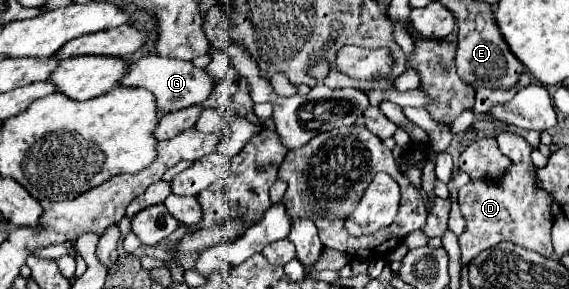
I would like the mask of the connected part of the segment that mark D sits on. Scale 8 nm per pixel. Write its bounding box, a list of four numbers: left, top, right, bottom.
[459,131,553,263]

